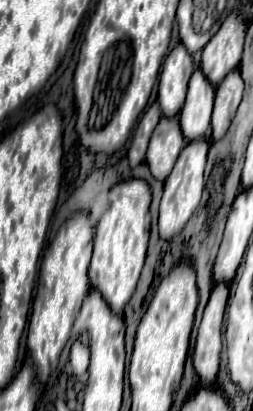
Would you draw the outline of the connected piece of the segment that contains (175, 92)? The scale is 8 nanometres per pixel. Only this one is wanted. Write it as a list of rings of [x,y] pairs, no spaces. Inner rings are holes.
[[[176,44],[164,58],[158,76],[158,104],[164,116],[176,116],[180,112],[184,104],[188,76],[192,74],[192,70],[194,70],[192,56],[186,52],[182,44]]]

